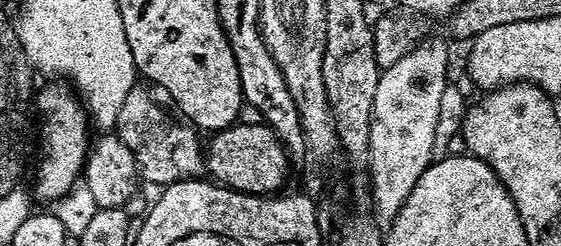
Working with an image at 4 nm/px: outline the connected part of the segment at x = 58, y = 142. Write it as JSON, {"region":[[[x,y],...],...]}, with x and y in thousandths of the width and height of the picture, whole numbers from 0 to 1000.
{"region":[[[84,362],[75,382],[75,431],[82,455],[82,504],[89,516],[89,533],[86,541],[82,659],[77,683],[61,715],[62,793],[73,817],[98,817],[105,805],[111,813],[114,801],[127,789],[137,744],[134,740],[134,724],[139,732],[144,699],[150,691],[152,650],[159,626],[157,602],[153,593],[148,602],[148,577],[155,565],[155,484],[159,500],[159,467],[157,455],[155,467],[148,455],[146,427],[119,370],[94,370],[94,362]]]}

